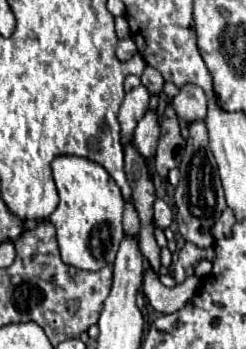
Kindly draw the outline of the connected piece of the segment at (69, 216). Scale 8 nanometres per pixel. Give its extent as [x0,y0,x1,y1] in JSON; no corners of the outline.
[47,155,123,271]

